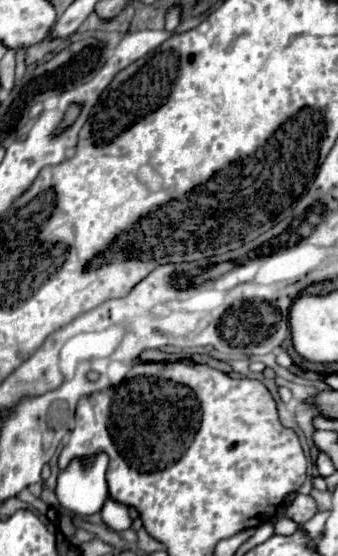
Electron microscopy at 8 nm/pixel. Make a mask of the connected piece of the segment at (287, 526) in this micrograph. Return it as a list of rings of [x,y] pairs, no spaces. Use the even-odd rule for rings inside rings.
[[[281,517],[274,526],[274,532],[275,534],[288,536],[289,534],[293,534],[293,532],[295,532],[295,528],[297,528],[297,524],[295,522],[286,517]]]

